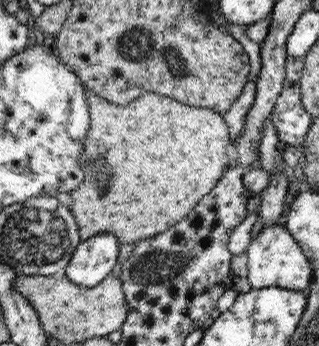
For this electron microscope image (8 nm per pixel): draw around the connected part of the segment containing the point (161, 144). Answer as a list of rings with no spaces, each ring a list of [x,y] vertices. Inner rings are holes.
[[[88,87],[87,91],[92,104],[93,124],[90,135],[86,137],[86,151],[83,152],[82,159],[80,160],[83,169],[87,169],[87,181],[84,181],[79,189],[71,193],[74,200],[71,208],[78,217],[83,239],[91,239],[100,233],[111,231],[111,233],[114,233],[115,237],[118,237],[119,241],[124,244],[137,244],[143,239],[155,237],[171,229],[174,225],[177,225],[179,221],[190,215],[189,211],[192,211],[192,209],[198,205],[199,201],[202,201],[203,198],[214,189],[218,181],[221,180],[222,176],[226,173],[227,165],[229,165],[227,145],[229,145],[229,139],[231,139],[231,137],[229,137],[229,129],[227,129],[227,125],[225,125],[225,121],[223,121],[223,115],[209,108],[191,107],[181,101],[177,101],[175,98],[167,97],[163,94],[155,93],[154,91],[142,93],[138,99],[127,105],[115,105],[107,98],[95,93],[92,89],[88,89]]]

